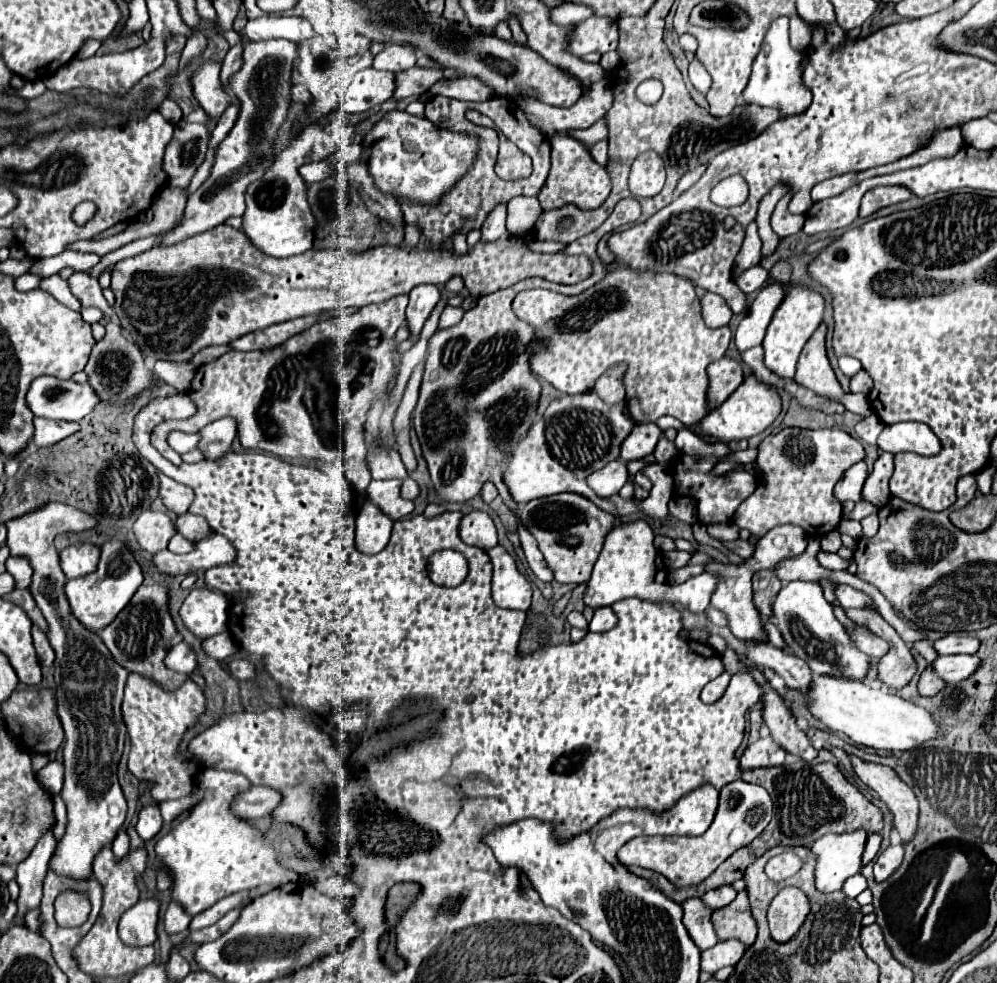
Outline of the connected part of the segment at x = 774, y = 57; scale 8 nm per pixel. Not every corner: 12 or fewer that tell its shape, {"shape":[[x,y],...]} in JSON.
{"shape":[[775,18],[753,62],[743,104],[803,112],[803,54],[789,18]]}

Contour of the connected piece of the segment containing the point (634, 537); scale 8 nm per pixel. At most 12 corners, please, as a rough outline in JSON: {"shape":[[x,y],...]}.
{"shape":[[643,518],[605,536],[583,600],[683,604],[701,614],[717,578],[669,586]]}

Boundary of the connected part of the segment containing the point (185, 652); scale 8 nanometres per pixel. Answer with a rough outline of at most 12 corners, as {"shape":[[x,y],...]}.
{"shape":[[185,642],[167,652],[165,664],[185,676],[197,666]]}

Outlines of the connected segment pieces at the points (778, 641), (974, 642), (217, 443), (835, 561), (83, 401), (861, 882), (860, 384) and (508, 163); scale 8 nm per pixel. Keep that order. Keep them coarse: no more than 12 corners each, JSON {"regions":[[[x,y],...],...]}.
{"regions":[[[770,619],[764,630],[771,646],[785,648],[780,631]],[[949,632],[933,642],[937,654],[975,654],[979,640]],[[233,418],[201,428],[197,448],[205,460],[231,452],[237,436]],[[820,550],[817,560],[830,570],[847,570],[849,560]],[[39,376],[35,416],[79,422],[97,408],[89,382]],[[865,876],[845,880],[841,892],[855,898],[867,888]],[[865,370],[851,377],[850,391],[867,393],[873,380]],[[499,136],[495,172],[503,180],[521,180],[532,161],[513,142]]]}

